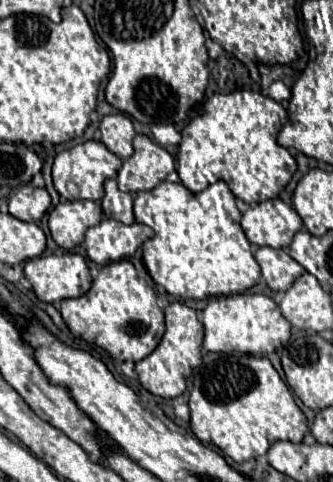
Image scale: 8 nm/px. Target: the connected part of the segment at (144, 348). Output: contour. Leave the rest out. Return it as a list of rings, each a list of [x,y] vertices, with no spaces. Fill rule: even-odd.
[[[114,261],[100,269],[90,291],[76,299],[64,299],[60,313],[74,337],[102,347],[116,361],[140,361],[148,357],[164,335],[164,313],[156,305],[156,293],[138,279],[130,261]]]

